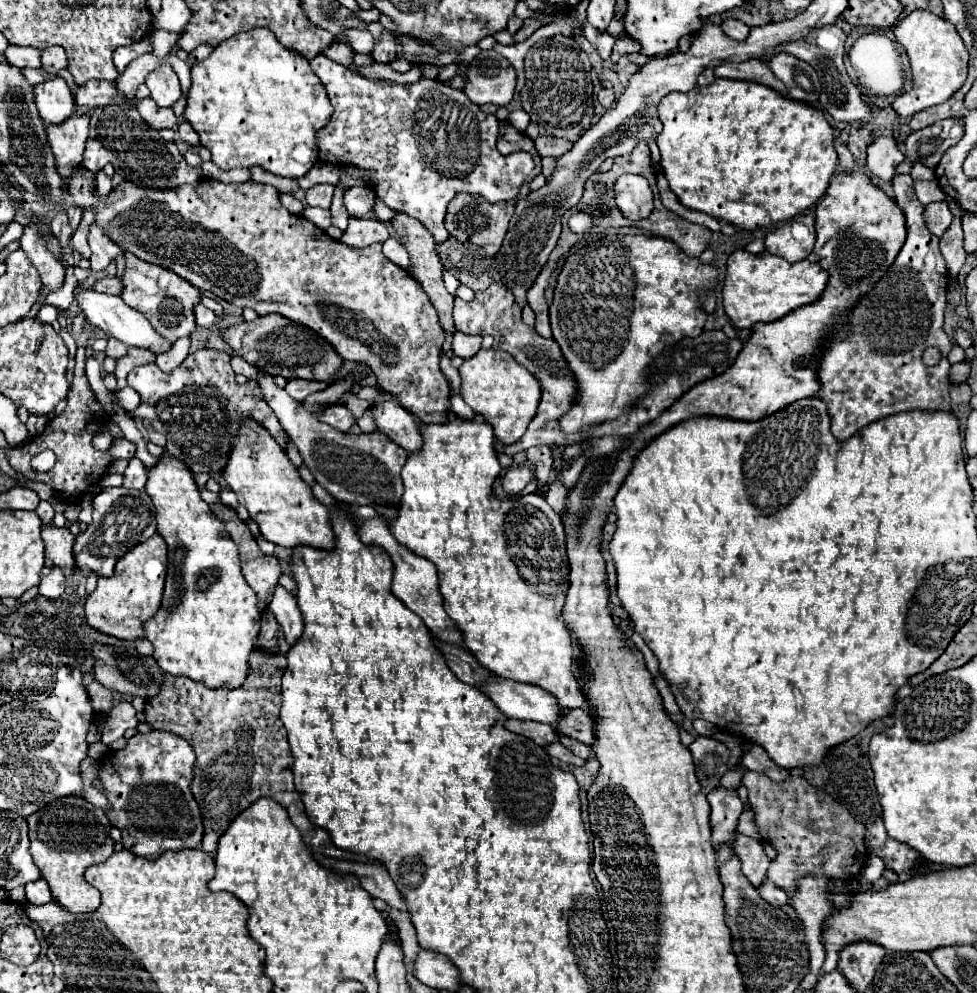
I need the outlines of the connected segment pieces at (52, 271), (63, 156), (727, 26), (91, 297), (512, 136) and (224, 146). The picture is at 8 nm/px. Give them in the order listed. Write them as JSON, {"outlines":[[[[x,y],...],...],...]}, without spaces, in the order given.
{"outlines":[[[[42,220],[36,224],[30,224],[24,228],[24,234],[20,238],[20,246],[28,254],[30,262],[36,266],[44,290],[46,292],[56,292],[64,284],[64,268],[58,264],[58,260],[44,248],[44,242],[38,238],[38,230],[46,226]]],[[[74,106],[74,114],[70,114],[60,124],[48,124],[46,136],[56,156],[56,168],[60,176],[70,176],[72,168],[80,164],[84,142],[88,136],[90,114],[80,114],[80,106]]],[[[728,18],[728,20],[724,20],[724,22],[722,22],[722,32],[724,32],[728,38],[732,38],[732,40],[742,42],[742,40],[746,40],[746,36],[748,36],[750,28],[748,28],[744,22],[740,22],[740,20]]],[[[80,284],[74,288],[74,300],[78,304],[78,308],[86,314],[86,320],[100,328],[102,332],[106,332],[108,336],[114,336],[118,338],[120,342],[128,344],[128,346],[140,346],[140,348],[150,348],[152,352],[160,354],[160,352],[166,352],[170,348],[170,344],[156,334],[156,330],[150,326],[150,322],[144,318],[144,314],[132,310],[130,306],[126,306],[122,302],[120,296],[110,296],[110,294],[100,294],[96,290],[90,290],[90,288],[82,288]]],[[[500,122],[500,134],[498,134],[498,150],[502,154],[512,154],[518,150],[526,150],[532,154],[534,164],[536,164],[536,174],[542,172],[542,164],[540,164],[540,154],[534,148],[534,142],[526,136],[520,134],[510,122]]],[[[256,28],[256,30],[248,30],[248,32],[240,32],[224,42],[220,42],[220,46],[214,48],[214,52],[196,62],[192,66],[192,86],[188,90],[188,104],[184,110],[184,118],[192,124],[192,128],[198,132],[200,136],[200,144],[206,146],[212,152],[212,162],[220,168],[220,170],[230,170],[230,168],[248,168],[248,166],[262,166],[264,170],[278,174],[278,176],[288,176],[288,178],[300,178],[304,176],[318,160],[318,148],[316,148],[316,130],[320,130],[328,118],[332,114],[332,104],[328,102],[328,94],[324,90],[324,84],[316,78],[314,70],[310,68],[308,60],[302,54],[296,54],[294,50],[288,50],[286,46],[280,46],[278,38],[264,28]]]]}

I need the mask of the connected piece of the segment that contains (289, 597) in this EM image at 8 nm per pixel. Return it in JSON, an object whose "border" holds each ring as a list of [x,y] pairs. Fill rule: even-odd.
{"border":[[[278,584],[274,590],[274,596],[272,596],[272,602],[270,602],[270,610],[274,612],[278,624],[282,626],[288,644],[296,642],[304,628],[302,614],[296,604],[296,596]]]}

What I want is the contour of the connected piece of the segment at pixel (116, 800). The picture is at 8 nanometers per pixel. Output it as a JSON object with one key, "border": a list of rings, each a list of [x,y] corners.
{"border":[[[168,732],[136,734],[126,748],[108,752],[100,764],[100,780],[112,810],[108,818],[122,830],[126,850],[144,858],[158,858],[166,850],[200,848],[204,826],[198,802],[192,798],[192,770],[196,754],[192,746]]]}

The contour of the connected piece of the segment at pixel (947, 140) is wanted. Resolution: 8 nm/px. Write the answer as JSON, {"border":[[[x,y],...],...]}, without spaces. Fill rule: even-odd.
{"border":[[[942,120],[924,130],[912,132],[904,142],[906,156],[928,168],[936,168],[944,152],[960,140],[950,136],[952,126],[954,126],[954,120]]]}

